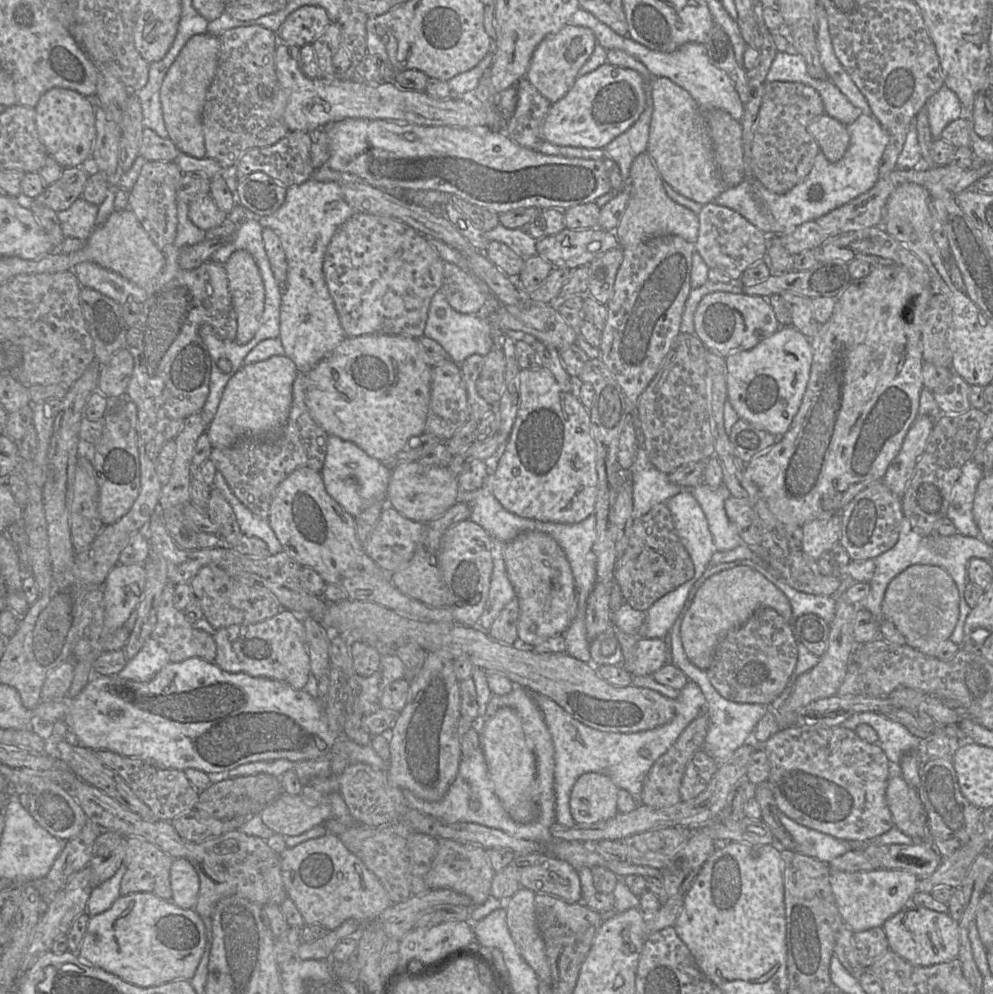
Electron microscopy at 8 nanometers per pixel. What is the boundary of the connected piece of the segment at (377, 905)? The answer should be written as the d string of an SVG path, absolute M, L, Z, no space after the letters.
M332 833L286 848L280 854L282 880L305 925L319 924L328 931L349 919L374 922L392 905L377 876Z

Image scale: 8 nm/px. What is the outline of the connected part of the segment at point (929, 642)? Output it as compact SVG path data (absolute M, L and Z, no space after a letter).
M914 564L889 583L882 602L883 619L879 637L889 643L909 645L920 652L936 656L942 644L951 636L959 617L959 591L949 573L935 565Z

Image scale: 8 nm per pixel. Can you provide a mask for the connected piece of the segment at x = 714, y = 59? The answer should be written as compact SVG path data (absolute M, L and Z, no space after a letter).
M713 23L710 38L704 45L710 62L731 78L745 104L748 101L747 70L736 60L731 41L720 25Z

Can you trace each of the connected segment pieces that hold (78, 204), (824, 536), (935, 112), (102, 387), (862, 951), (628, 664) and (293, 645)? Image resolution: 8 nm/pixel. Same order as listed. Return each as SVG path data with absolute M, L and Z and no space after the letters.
M79 197L66 210L55 212L65 237L87 240L95 228L99 207Z
M836 514L829 519L816 519L805 523L802 550L809 557L818 560L840 542L842 519Z
M942 86L927 102L927 117L932 139L940 139L944 128L962 117L959 98L947 86Z
M125 348L117 351L101 366L97 391L107 398L117 398L126 393L133 371L133 357Z
M882 927L854 932L855 949L860 965L869 970L888 950L889 943Z
M642 638L638 641L633 661L624 661L623 666L632 676L653 675L665 664L667 644L662 638Z
M282 609L276 615L253 624L222 627L215 631L216 656L213 662L231 673L243 672L253 677L265 677L303 689L311 673L302 617Z

